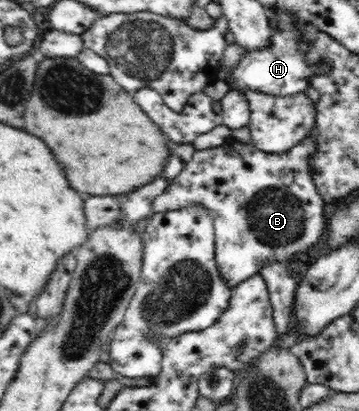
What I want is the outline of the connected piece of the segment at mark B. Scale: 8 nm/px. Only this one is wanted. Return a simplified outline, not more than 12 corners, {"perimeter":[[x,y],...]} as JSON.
{"perimeter":[[311,134],[196,150],[154,213],[214,221],[234,288],[326,235]]}

